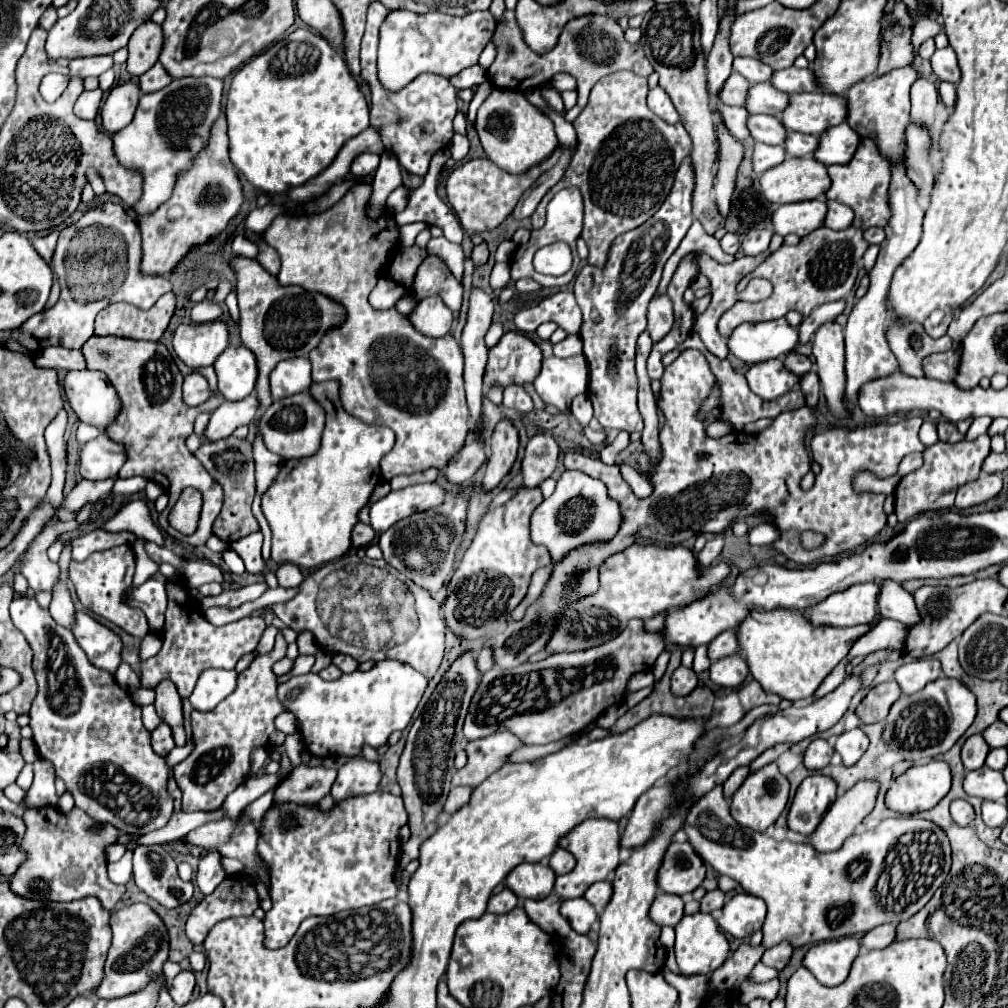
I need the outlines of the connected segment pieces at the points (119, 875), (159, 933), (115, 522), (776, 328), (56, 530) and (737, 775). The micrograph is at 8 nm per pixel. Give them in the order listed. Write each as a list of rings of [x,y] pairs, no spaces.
[[[126,852],[119,861],[108,863],[108,876],[114,883],[126,885],[130,881],[130,877],[132,877],[132,857],[133,854],[127,854]]]
[[[134,903],[130,907],[112,911],[112,945],[104,965],[104,981],[94,989],[98,999],[114,999],[134,993],[150,983],[154,975],[162,971],[162,963],[168,959],[168,931],[162,919],[144,903]]]
[[[134,499],[126,507],[122,507],[114,517],[104,521],[100,529],[110,531],[110,533],[120,533],[120,531],[130,531],[142,539],[150,539],[164,547],[164,535],[160,527],[152,521],[148,503],[144,499]]]
[[[786,319],[766,323],[744,323],[734,329],[728,339],[730,351],[746,363],[760,363],[778,359],[798,347],[798,329],[790,327]]]
[[[50,521],[40,535],[30,543],[26,549],[22,561],[20,561],[20,573],[26,577],[32,591],[52,591],[56,579],[58,579],[58,565],[52,563],[46,555],[46,549],[66,531],[70,531],[70,521]]]
[[[744,765],[744,767],[738,767],[738,769],[726,779],[726,783],[724,783],[724,797],[726,797],[726,799],[730,799],[730,797],[734,795],[734,791],[744,783],[744,779],[748,777],[748,773],[750,773],[750,769],[748,769],[748,765]]]

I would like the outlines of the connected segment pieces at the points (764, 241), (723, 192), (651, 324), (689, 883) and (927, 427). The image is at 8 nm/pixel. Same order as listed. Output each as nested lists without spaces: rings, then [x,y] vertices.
[[[750,229],[744,237],[744,253],[746,255],[760,255],[762,251],[768,249],[770,239],[772,239],[774,231],[768,229]]]
[[[716,119],[718,125],[718,173],[716,173],[716,185],[714,185],[714,195],[716,203],[720,207],[720,213],[726,217],[730,209],[730,197],[734,191],[734,179],[736,179],[736,169],[742,161],[742,143],[736,141],[726,127],[722,125],[720,119]]]
[[[656,295],[652,297],[648,305],[648,333],[652,341],[660,341],[672,327],[674,315],[672,315],[672,301],[668,295]]]
[[[672,843],[664,855],[664,863],[658,873],[658,887],[664,893],[688,895],[706,875],[706,865],[690,843]]]
[[[924,421],[922,429],[920,429],[920,439],[924,445],[934,445],[938,441],[938,433],[936,433],[936,421]]]

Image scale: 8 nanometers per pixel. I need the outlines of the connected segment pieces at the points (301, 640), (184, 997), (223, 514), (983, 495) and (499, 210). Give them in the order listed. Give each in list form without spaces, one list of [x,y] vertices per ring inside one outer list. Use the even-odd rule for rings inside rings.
[[[300,633],[296,643],[298,643],[298,649],[300,649],[300,653],[312,653],[312,655],[314,655],[314,653],[318,651],[318,647],[316,647],[316,643],[314,643],[314,637],[312,637],[310,633],[304,633],[304,635]]]
[[[180,971],[174,981],[170,983],[168,991],[172,995],[172,1001],[176,1003],[176,1007],[180,1005],[186,1005],[192,997],[192,991],[194,991],[194,985],[196,985],[196,979],[194,979],[194,973],[192,971]]]
[[[226,437],[222,441],[216,443],[202,443],[200,449],[194,453],[196,459],[202,463],[202,467],[224,487],[224,507],[220,511],[220,515],[214,521],[214,535],[218,539],[222,539],[224,543],[234,543],[254,531],[258,531],[258,521],[252,515],[252,499],[254,499],[254,461],[252,461],[252,443],[248,439],[236,439],[236,437]]]
[[[1002,473],[992,475],[980,475],[976,481],[970,481],[968,485],[962,485],[956,495],[956,507],[966,509],[978,503],[984,503],[992,497],[996,497],[1002,489]]]
[[[560,147],[554,151],[550,161],[540,163],[540,167],[534,167],[524,175],[510,175],[510,173],[502,171],[500,167],[496,167],[490,159],[472,159],[472,161],[460,165],[458,169],[454,169],[454,173],[448,177],[446,191],[448,191],[448,201],[454,209],[460,225],[468,233],[474,233],[474,231],[482,233],[482,231],[490,231],[490,229],[498,227],[512,213],[520,195],[540,177],[540,173],[550,169],[558,161],[558,157],[560,157]]]

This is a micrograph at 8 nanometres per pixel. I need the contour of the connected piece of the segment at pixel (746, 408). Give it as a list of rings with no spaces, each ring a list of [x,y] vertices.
[[[690,333],[688,335],[688,339],[682,343],[682,347],[684,349],[700,349],[704,355],[706,355],[706,359],[708,359],[708,363],[710,363],[710,369],[712,369],[712,373],[716,375],[716,379],[718,379],[718,385],[720,385],[720,389],[722,389],[722,421],[728,421],[728,423],[732,423],[734,425],[734,429],[742,429],[742,425],[746,425],[746,423],[752,423],[752,421],[756,421],[756,419],[762,419],[762,417],[778,417],[780,413],[784,413],[784,411],[788,411],[788,409],[800,409],[800,407],[804,407],[804,395],[800,393],[800,389],[792,389],[790,393],[786,393],[784,397],[780,397],[780,399],[772,399],[772,401],[764,401],[764,399],[760,399],[760,397],[756,397],[748,387],[746,387],[746,379],[742,377],[742,375],[738,375],[732,367],[730,367],[730,363],[726,361],[726,359],[718,359],[718,357],[714,357],[710,351],[706,351],[706,347],[704,347],[704,343],[700,341],[700,337],[698,337],[698,333]]]

